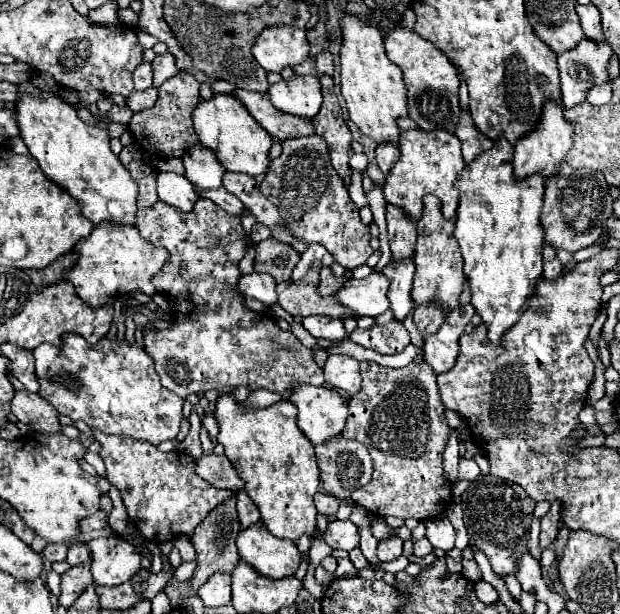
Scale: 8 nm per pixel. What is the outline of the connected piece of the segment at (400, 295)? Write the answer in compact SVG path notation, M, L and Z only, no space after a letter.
M412 257L402 261L390 261L382 271L390 279L390 293L388 293L390 309L394 311L396 321L404 321L404 317L412 307L412 301L410 301L412 277L414 277Z

